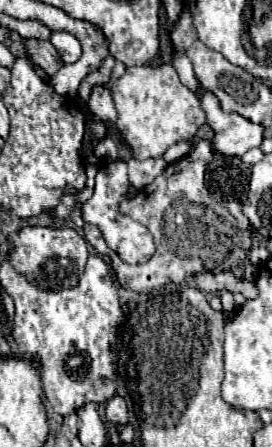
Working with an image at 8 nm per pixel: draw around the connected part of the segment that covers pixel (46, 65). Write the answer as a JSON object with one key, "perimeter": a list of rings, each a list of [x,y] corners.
{"perimeter":[[[26,39],[26,51],[28,57],[40,65],[48,75],[56,75],[56,71],[64,65],[60,53],[54,49],[50,41],[40,41],[40,39]]]}

